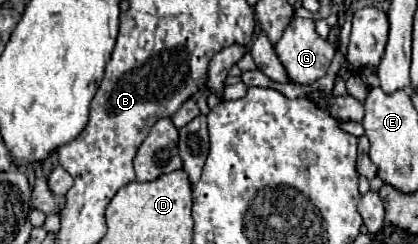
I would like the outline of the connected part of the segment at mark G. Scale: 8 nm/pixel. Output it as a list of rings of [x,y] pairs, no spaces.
[[[292,18],[292,22],[288,24],[280,42],[274,48],[276,48],[276,54],[282,62],[282,66],[286,68],[288,78],[294,84],[312,84],[318,78],[322,78],[330,66],[330,60],[334,58],[334,52],[336,52],[336,48],[328,40],[322,40],[316,34],[312,18]]]

